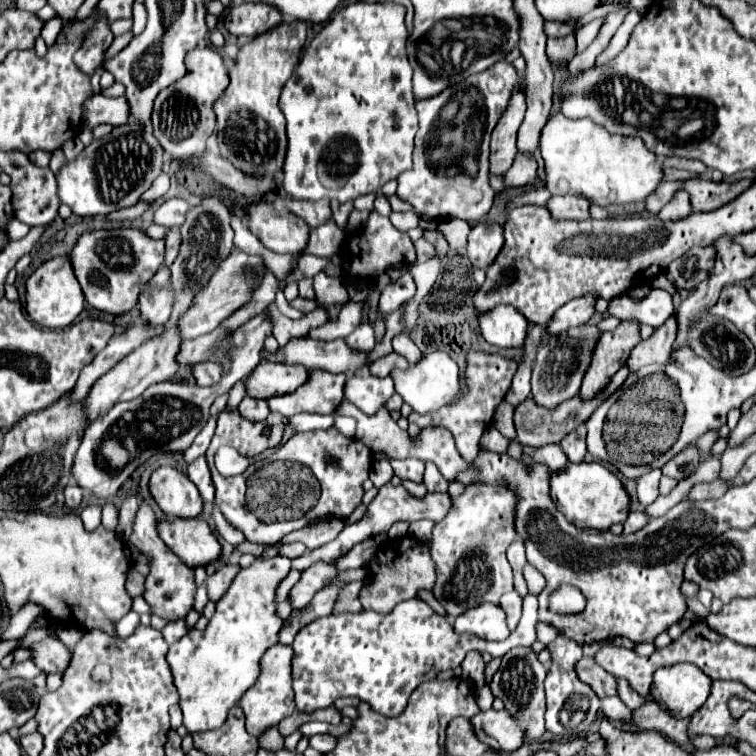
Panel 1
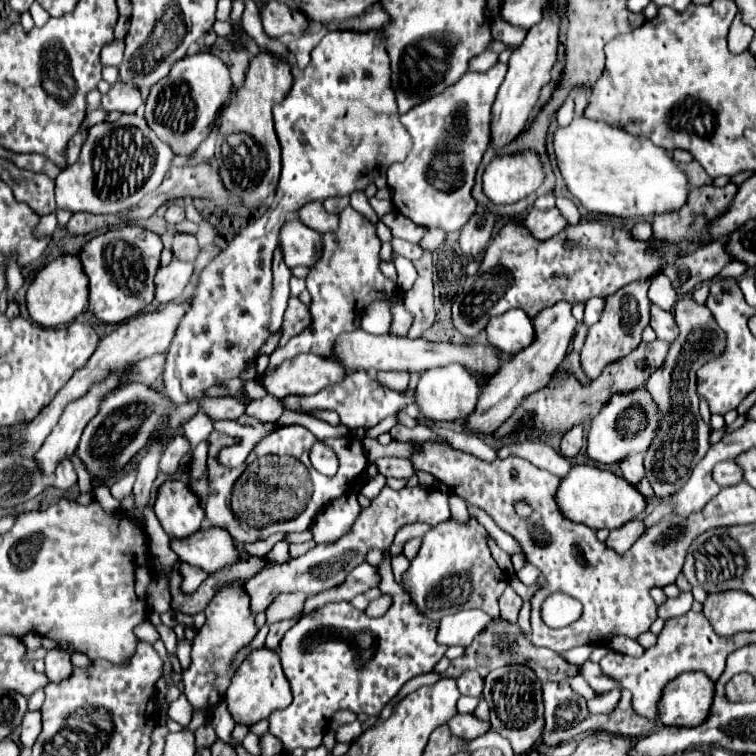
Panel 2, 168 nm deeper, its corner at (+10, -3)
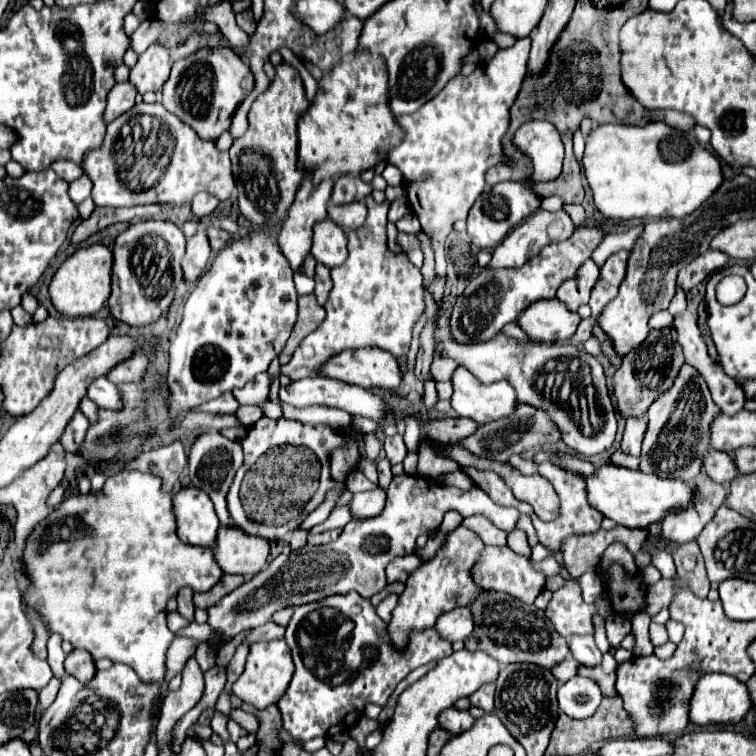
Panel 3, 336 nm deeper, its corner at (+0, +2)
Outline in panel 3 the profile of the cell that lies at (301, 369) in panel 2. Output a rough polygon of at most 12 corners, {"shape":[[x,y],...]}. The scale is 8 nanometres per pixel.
{"shape":[[375,347],[343,351],[321,369],[359,387],[397,389],[399,361]]}

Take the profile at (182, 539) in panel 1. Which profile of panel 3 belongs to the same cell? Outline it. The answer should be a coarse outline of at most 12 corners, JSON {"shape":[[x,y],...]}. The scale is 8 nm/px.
{"shape":[[221,527],[213,551],[225,573],[251,577],[269,541]]}

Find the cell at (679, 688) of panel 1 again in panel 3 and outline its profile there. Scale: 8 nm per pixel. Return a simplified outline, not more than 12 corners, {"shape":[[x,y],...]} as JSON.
{"shape":[[707,673],[691,697],[691,723],[737,725],[751,709],[745,683]]}

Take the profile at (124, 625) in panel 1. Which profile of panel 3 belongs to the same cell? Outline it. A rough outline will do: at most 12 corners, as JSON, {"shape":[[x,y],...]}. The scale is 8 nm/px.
{"shape":[[207,623],[177,631],[177,635],[207,641],[213,637],[213,629]]}

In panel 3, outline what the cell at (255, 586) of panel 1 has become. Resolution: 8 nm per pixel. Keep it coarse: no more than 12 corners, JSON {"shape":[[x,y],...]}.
{"shape":[[347,503],[313,527],[311,533],[343,529],[351,521]]}

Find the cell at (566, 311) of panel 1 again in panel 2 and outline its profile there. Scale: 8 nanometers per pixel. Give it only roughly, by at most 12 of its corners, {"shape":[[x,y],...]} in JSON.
{"shape":[[571,304],[539,312],[467,420],[493,434],[549,384],[573,338]]}

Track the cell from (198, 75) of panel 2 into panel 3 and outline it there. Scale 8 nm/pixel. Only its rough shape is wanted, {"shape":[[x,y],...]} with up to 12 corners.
{"shape":[[231,47],[173,63],[163,105],[201,139],[231,127],[253,91]]}

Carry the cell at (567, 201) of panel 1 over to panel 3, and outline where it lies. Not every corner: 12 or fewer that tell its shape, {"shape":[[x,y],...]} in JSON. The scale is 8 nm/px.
{"shape":[[565,211],[529,215],[493,251],[487,269],[519,269],[575,225]]}

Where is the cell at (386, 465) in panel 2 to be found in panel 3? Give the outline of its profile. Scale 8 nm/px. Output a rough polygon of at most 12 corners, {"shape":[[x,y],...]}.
{"shape":[[401,435],[387,437],[383,443],[391,465],[401,463],[407,447]]}

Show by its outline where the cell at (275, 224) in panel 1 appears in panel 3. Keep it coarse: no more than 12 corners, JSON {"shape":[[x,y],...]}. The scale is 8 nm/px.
{"shape":[[331,219],[313,231],[311,255],[329,269],[347,259],[347,233]]}

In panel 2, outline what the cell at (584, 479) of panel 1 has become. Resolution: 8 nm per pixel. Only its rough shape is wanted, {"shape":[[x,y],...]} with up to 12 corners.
{"shape":[[575,464],[557,506],[567,520],[615,530],[645,508],[625,478]]}

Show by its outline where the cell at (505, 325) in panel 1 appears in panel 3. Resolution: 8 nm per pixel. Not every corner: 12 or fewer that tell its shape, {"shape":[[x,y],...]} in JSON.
{"shape":[[557,297],[535,301],[517,319],[531,339],[567,341],[581,317]]}

